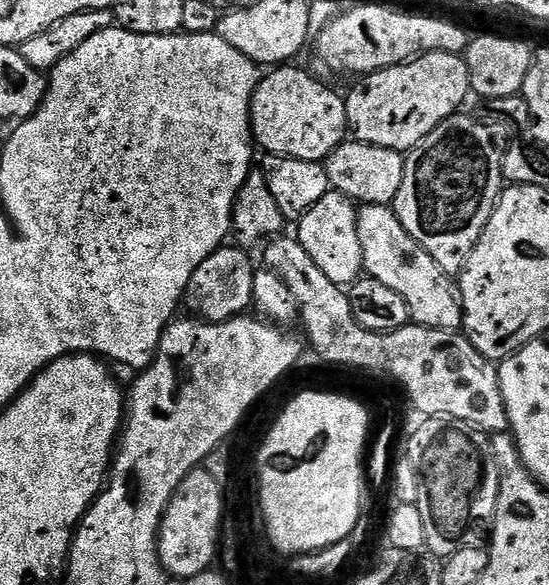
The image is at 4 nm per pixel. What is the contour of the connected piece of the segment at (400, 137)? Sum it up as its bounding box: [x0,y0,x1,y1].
[345,52,471,154]

